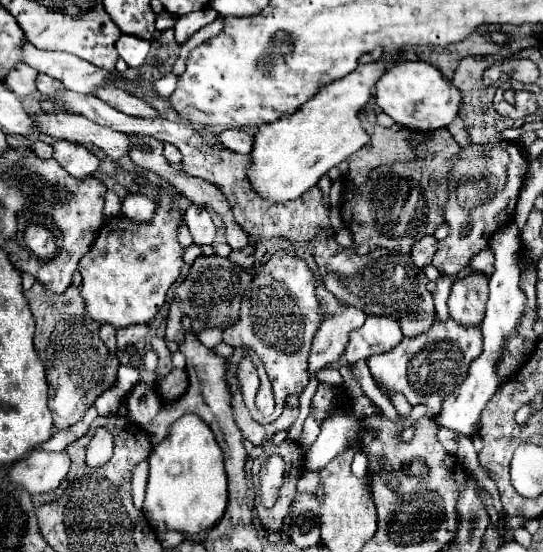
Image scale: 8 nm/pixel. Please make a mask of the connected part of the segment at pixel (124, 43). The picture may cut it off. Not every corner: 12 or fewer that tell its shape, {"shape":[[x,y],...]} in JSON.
{"shape":[[120,35],[118,55],[128,67],[140,67],[150,51],[150,41]]}

